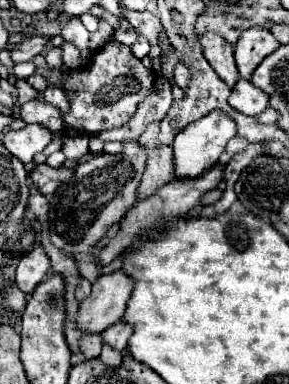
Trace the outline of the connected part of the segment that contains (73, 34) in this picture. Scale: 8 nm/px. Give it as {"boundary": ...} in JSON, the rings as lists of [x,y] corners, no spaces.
{"boundary":[[[72,18],[66,24],[62,24],[62,38],[66,38],[68,42],[76,44],[82,50],[80,56],[80,68],[86,68],[88,58],[94,54],[94,50],[88,46],[90,44],[90,32],[82,26],[80,18]]]}

